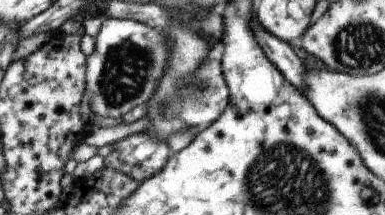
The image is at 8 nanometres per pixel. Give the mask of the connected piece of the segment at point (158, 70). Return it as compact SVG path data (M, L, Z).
M102 17L94 40L94 51L86 57L84 89L88 93L88 107L97 117L120 119L132 107L150 99L158 79L166 67L166 39L158 27L148 27L134 19Z

